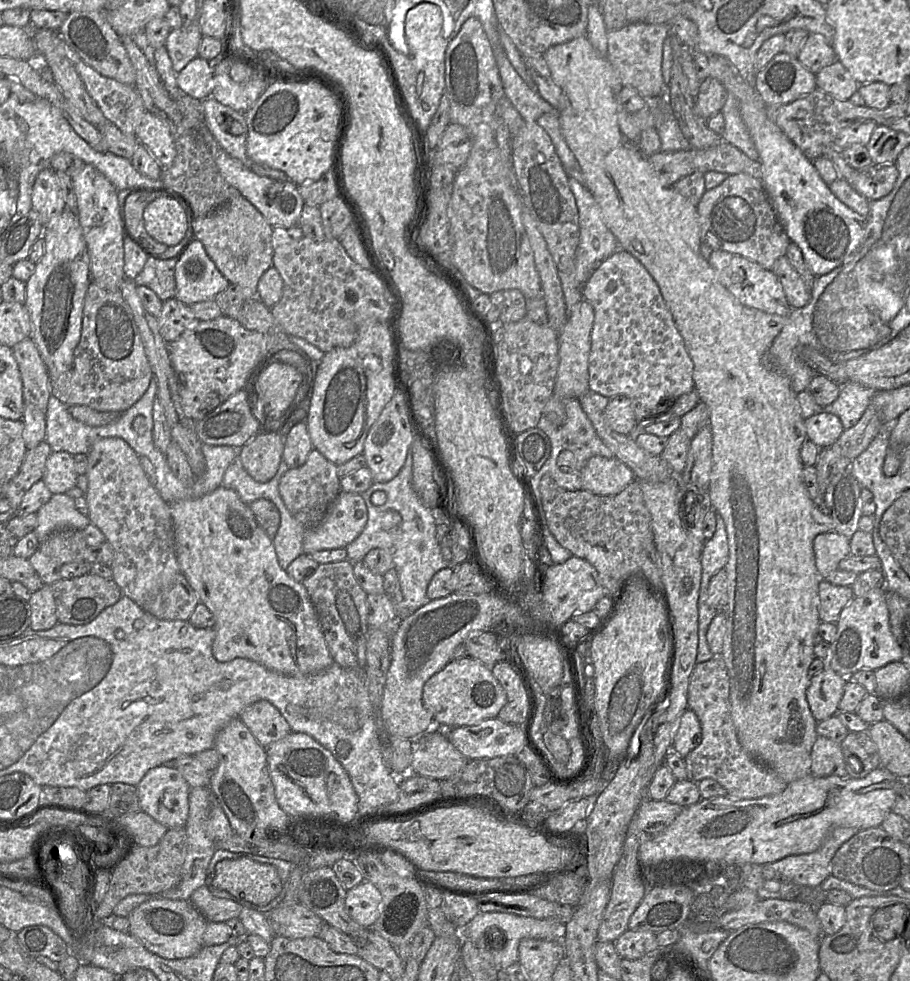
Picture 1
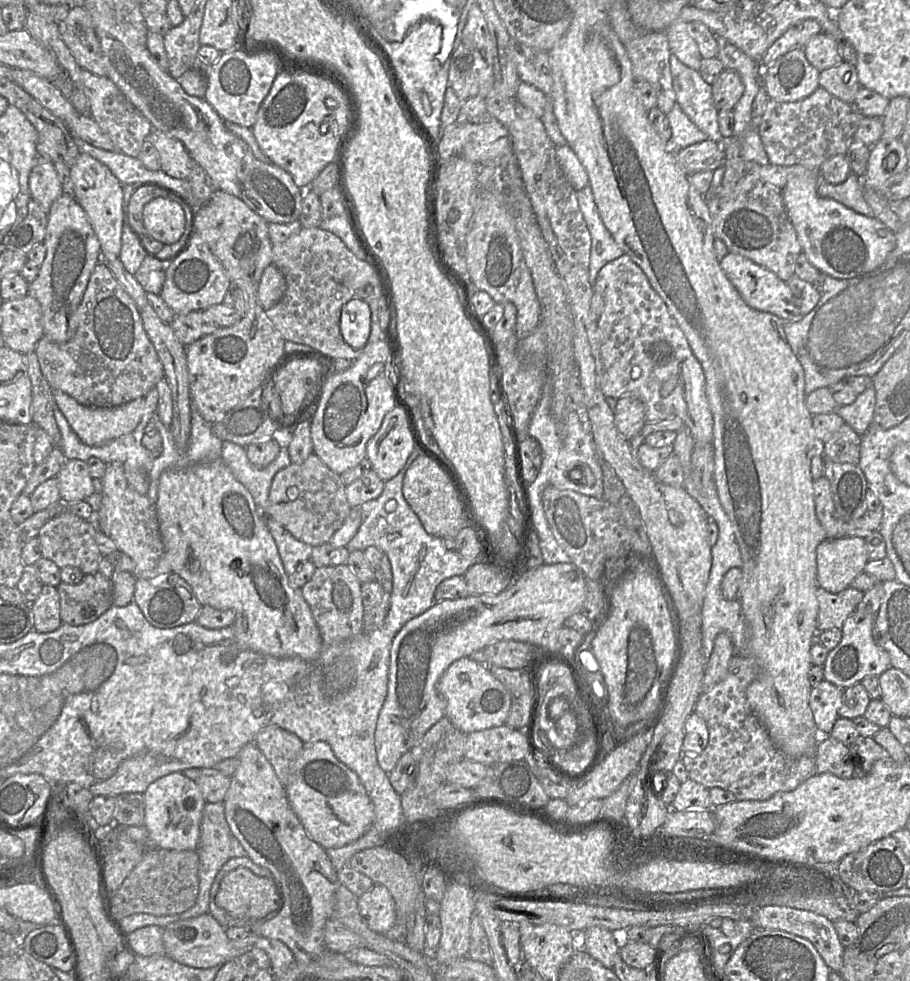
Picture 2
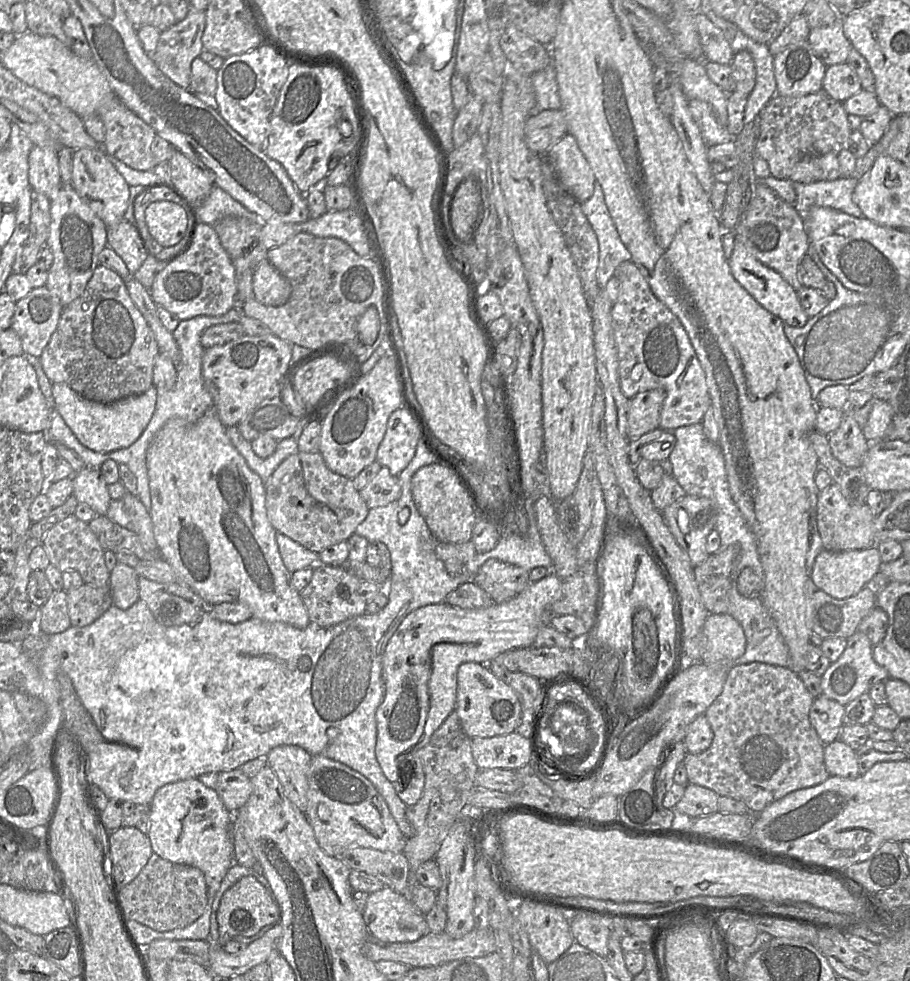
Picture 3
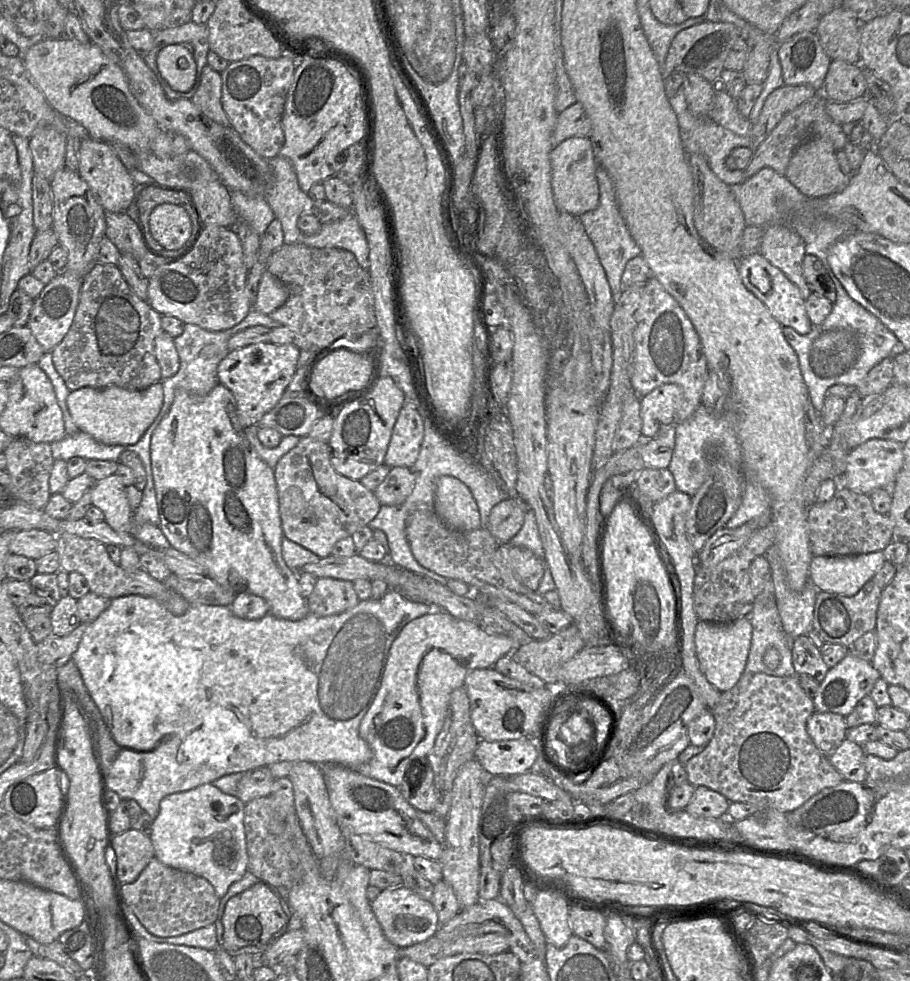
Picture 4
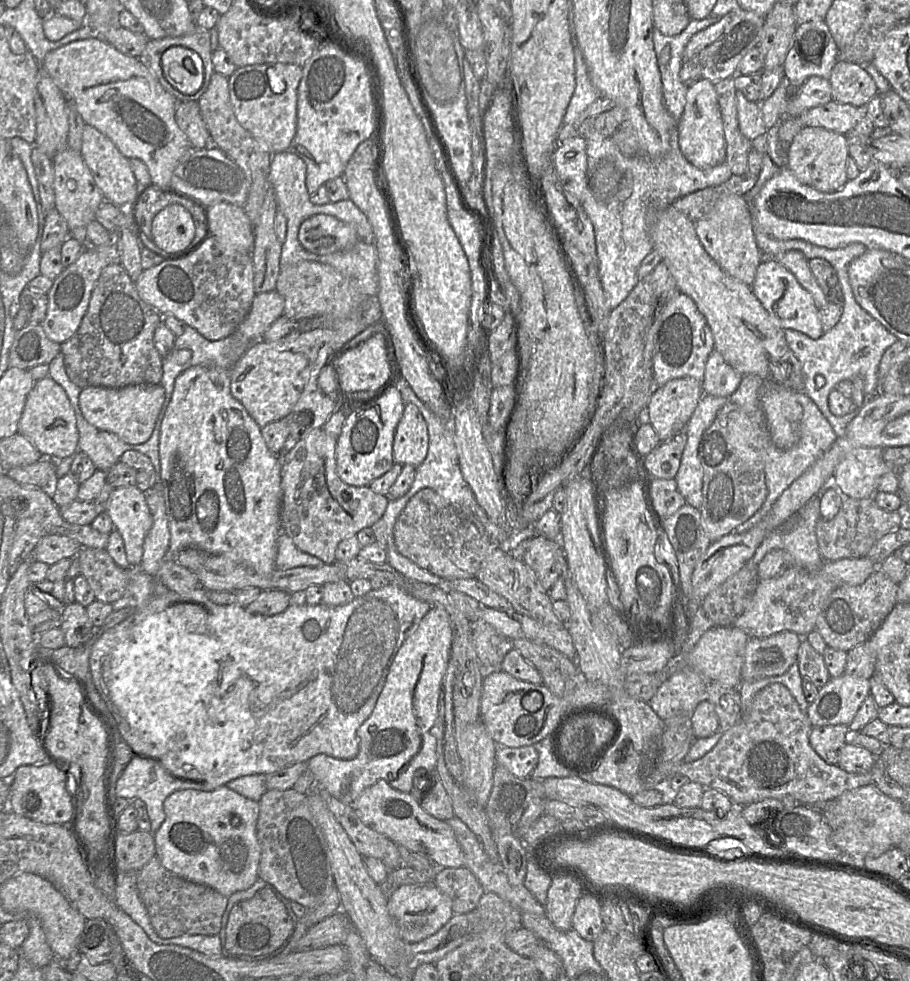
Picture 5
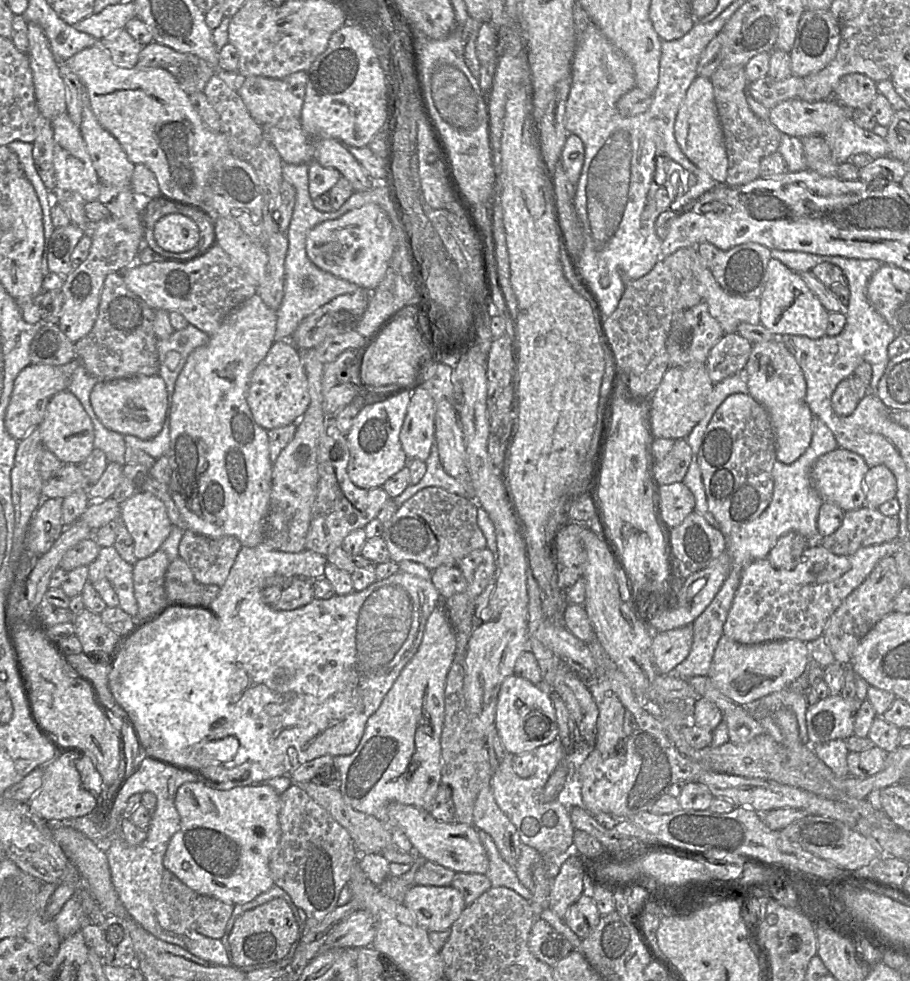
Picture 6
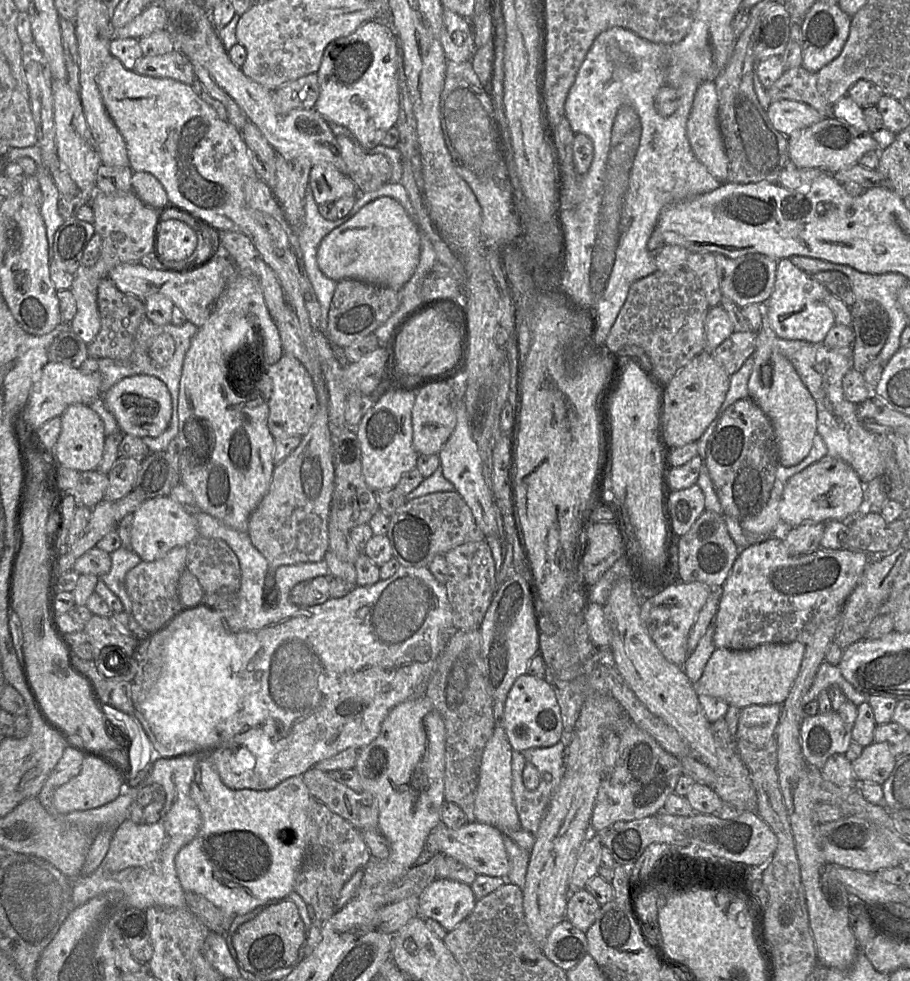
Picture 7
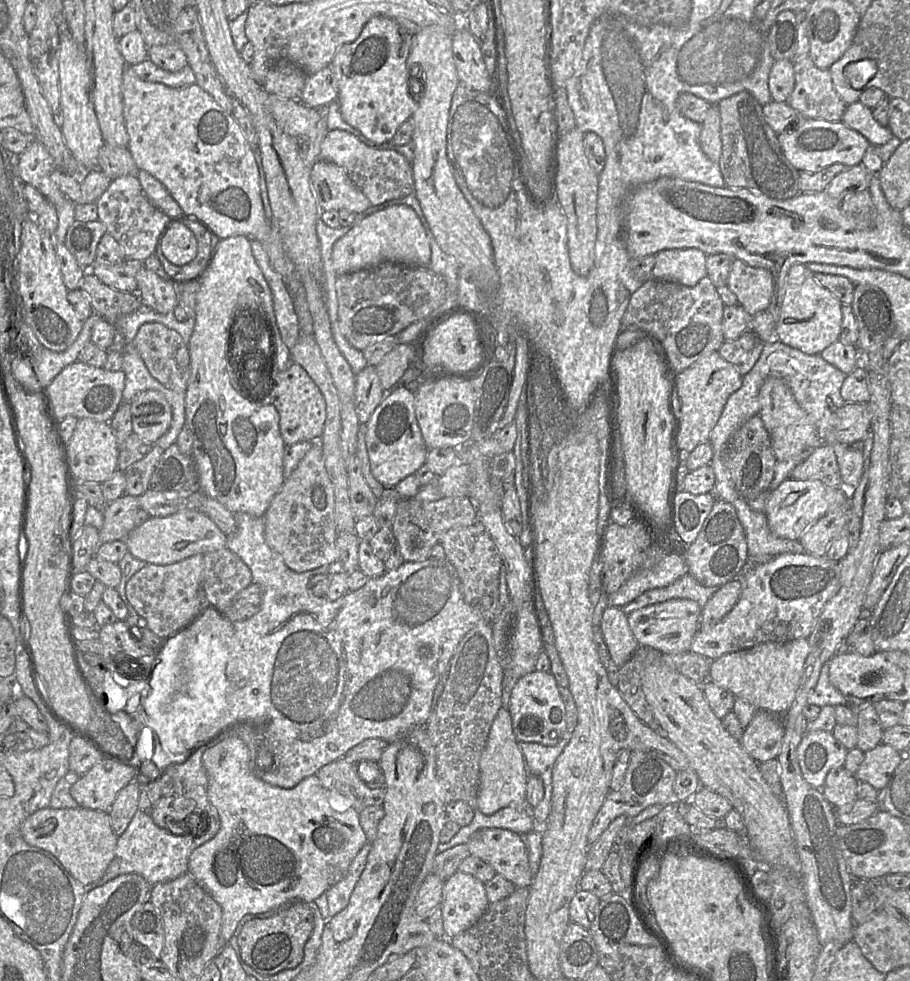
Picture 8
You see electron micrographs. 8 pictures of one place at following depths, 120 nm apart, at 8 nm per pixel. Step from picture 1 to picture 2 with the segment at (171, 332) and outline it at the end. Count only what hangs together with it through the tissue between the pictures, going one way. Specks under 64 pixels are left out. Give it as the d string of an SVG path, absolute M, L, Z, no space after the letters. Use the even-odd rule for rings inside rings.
M192 311L184 315L175 315L170 326L177 339L185 346L220 328L205 311Z

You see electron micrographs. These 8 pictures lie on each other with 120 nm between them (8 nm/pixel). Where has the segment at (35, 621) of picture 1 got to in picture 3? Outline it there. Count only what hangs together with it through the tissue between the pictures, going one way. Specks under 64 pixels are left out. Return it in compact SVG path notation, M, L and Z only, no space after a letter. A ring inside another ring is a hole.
M54 590L47 602L39 607L35 628L43 634L53 635L71 627L65 590Z

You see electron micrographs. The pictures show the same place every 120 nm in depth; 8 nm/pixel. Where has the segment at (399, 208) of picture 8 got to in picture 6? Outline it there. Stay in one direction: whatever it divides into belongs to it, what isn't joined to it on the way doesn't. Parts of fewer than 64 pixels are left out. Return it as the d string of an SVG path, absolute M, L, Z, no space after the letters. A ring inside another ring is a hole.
M365 204L337 219L316 225L307 235L306 252L320 269L373 291L384 279L393 254L392 223L380 206Z

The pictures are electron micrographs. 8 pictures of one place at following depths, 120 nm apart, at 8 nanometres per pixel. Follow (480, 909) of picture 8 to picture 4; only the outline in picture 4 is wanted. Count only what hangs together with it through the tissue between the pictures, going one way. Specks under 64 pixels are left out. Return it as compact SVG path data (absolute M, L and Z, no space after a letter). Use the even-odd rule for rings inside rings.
M402 885L382 890L370 905L385 937L399 948L405 948L429 939L435 935L440 927L432 902L423 899Z

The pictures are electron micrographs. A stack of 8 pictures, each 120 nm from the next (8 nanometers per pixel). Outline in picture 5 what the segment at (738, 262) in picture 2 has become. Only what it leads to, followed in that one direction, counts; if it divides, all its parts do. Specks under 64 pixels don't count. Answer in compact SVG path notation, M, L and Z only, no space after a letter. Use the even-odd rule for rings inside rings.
M763 260L756 270L754 282L750 287L777 327L783 330L800 331L812 339L818 339L824 334L819 308L816 306L812 295L777 260Z

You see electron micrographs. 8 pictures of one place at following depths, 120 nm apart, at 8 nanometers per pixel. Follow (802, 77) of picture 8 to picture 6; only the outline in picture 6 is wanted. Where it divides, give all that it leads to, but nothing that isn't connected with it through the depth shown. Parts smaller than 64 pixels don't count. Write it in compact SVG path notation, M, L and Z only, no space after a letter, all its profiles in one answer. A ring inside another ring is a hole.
M767 75L748 84L752 97L768 109L785 100L801 97L803 87L803 78L796 75L780 81Z

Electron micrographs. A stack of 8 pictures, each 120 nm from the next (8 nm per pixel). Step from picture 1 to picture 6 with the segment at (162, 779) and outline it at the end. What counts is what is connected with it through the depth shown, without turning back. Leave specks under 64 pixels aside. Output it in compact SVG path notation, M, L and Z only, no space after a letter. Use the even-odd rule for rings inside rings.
M202 781L187 782L177 790L175 807L180 815L180 829L169 842L164 866L184 884L201 895L232 905L248 903L274 885L269 860L281 837L281 800L273 787L254 784L218 790Z

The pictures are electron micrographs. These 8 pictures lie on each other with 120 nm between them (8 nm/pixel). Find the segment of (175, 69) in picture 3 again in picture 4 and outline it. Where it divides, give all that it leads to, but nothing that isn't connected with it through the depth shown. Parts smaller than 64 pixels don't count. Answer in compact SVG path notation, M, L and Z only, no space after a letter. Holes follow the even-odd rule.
M190 21L174 28L162 28L155 32L151 50L143 58L148 68L154 73L161 84L165 94L170 99L191 99L198 89L203 68L208 65L207 55L209 48L209 31L206 24L196 24ZM171 44L188 44L192 48L192 54L197 64L197 78L193 88L188 92L176 92L163 80L158 66L157 55L159 51Z

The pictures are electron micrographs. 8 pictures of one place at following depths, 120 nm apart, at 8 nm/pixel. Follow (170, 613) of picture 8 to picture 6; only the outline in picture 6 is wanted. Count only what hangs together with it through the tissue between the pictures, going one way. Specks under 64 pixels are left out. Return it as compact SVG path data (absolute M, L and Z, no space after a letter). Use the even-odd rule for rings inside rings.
M158 549L133 565L134 596L138 605L135 619L139 623L153 619L169 605L164 586L169 563L164 551Z

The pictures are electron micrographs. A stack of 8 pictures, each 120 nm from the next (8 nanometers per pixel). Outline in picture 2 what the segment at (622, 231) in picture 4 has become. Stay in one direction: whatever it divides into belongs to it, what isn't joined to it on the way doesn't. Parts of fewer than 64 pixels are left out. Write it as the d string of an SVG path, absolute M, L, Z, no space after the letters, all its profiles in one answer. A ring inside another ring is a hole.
M587 185L576 190L576 195L579 209L591 236L589 279L594 284L600 269L625 252L616 244L611 233L605 227L595 204L591 187Z

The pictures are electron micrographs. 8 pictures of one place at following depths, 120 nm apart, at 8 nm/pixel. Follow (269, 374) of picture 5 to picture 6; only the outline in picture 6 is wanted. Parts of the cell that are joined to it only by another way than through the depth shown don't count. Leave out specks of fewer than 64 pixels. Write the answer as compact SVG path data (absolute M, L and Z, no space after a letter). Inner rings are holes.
M277 340L254 369L247 393L247 403L255 422L265 430L297 423L306 412L310 395L307 376L298 348L291 340Z

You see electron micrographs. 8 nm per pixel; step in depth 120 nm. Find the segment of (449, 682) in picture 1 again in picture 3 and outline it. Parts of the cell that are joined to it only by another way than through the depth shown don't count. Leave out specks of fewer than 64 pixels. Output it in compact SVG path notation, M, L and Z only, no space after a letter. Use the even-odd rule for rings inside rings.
M464 662L457 670L457 713L464 732L470 738L486 738L515 732L520 723L521 707L515 691L477 662Z

